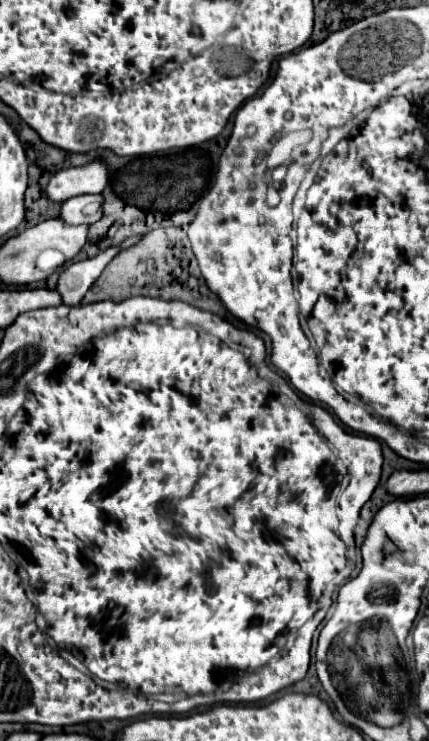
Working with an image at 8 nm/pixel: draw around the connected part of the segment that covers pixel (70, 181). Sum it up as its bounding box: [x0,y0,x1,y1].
[46,160,110,202]

